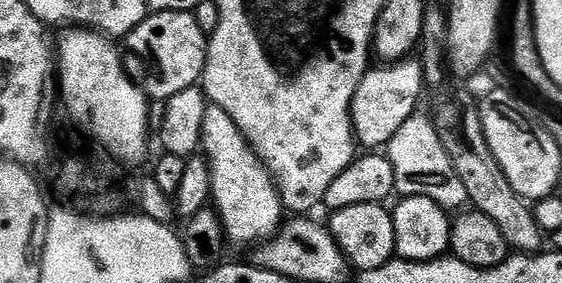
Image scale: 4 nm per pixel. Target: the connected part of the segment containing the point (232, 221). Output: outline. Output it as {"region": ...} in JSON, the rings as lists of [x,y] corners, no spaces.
{"region":[[[207,105],[204,112],[201,153],[210,165],[210,193],[213,209],[218,211],[218,219],[231,243],[256,242],[262,244],[274,238],[283,225],[282,196],[269,167],[262,161],[249,139],[224,112],[224,108]]]}

